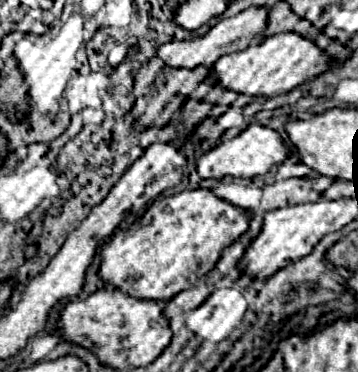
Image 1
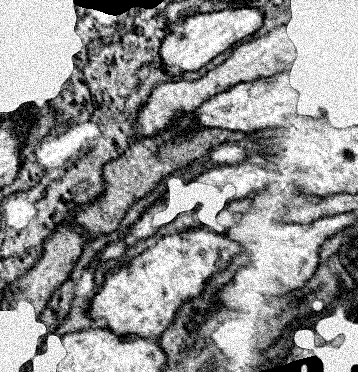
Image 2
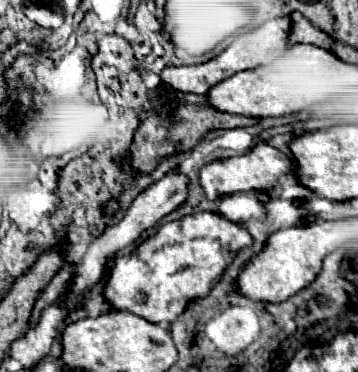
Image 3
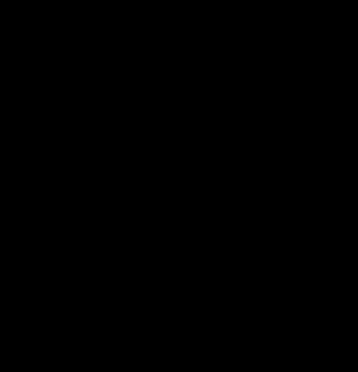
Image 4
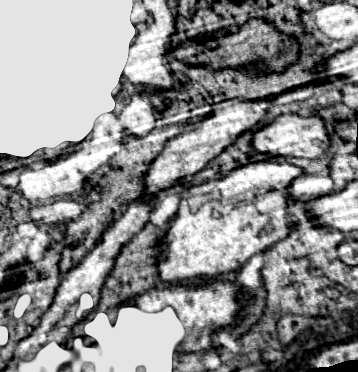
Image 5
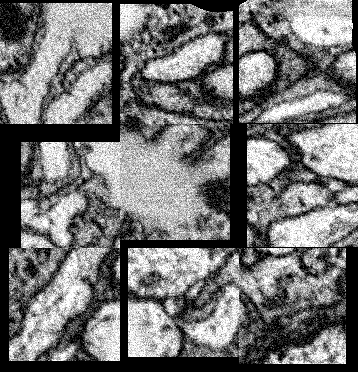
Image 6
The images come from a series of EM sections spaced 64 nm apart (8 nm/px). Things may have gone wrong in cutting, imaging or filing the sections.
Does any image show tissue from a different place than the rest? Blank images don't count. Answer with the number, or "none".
none

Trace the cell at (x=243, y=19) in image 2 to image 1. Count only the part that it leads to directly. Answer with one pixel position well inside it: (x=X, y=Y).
(x=193, y=14)

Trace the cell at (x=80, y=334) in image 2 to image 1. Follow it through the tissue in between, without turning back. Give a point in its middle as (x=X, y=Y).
(x=128, y=333)

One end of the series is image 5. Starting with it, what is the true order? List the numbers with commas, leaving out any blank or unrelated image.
5, 6, 1, 3, 2

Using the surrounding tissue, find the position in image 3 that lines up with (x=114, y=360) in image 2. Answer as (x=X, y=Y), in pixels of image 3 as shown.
(x=116, y=350)

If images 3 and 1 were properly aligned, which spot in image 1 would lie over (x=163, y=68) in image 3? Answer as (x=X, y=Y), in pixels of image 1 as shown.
(x=152, y=51)

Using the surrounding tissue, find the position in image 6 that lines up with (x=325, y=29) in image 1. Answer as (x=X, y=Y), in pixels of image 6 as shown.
(x=300, y=39)

